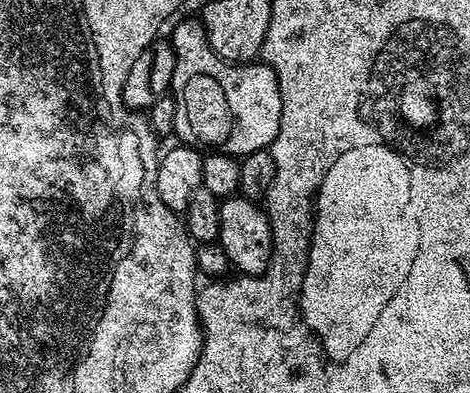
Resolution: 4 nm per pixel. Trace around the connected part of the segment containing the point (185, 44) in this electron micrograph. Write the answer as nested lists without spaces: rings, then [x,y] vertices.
[[[200,18],[180,19],[172,24],[171,36],[175,53],[171,94],[177,103],[173,135],[184,146],[218,155],[244,157],[272,148],[281,124],[276,73],[264,61],[228,63],[219,58],[207,41]]]

